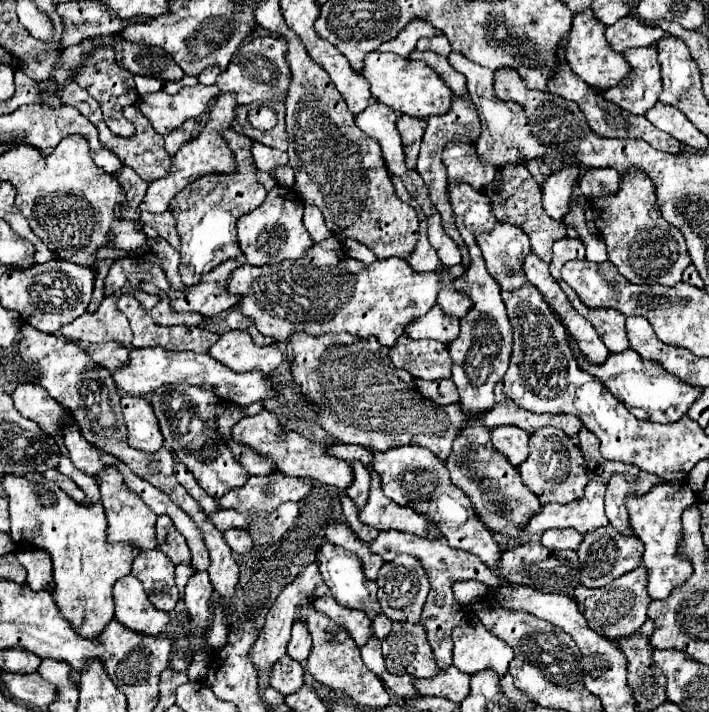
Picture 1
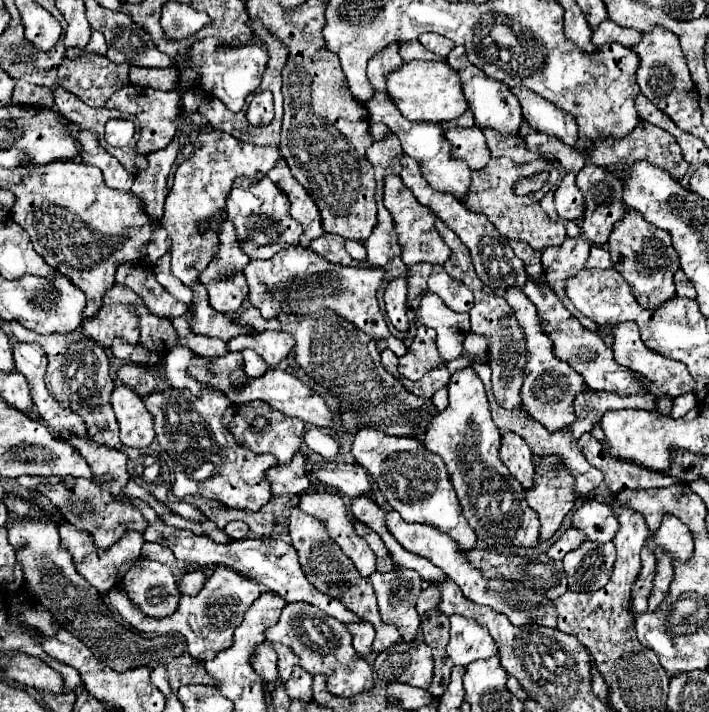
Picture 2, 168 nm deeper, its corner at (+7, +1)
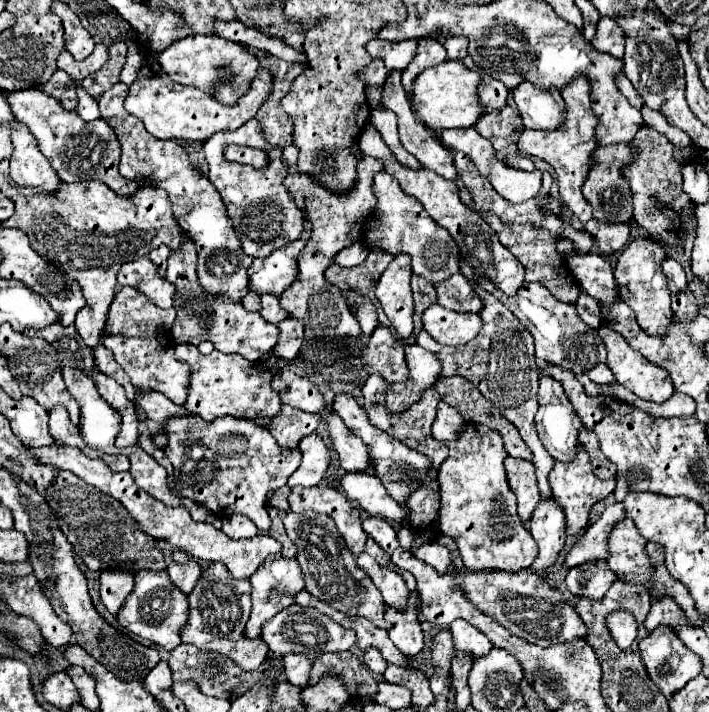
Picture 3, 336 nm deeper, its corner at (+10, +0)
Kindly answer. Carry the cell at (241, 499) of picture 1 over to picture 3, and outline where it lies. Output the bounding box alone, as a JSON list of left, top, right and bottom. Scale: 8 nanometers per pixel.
[287,432,331,488]

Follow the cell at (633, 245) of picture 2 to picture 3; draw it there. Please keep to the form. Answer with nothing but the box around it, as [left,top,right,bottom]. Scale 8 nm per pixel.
[615,238,673,336]

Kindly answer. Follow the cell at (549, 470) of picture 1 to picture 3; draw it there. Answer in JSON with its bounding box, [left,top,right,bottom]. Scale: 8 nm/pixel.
[527,500,565,572]

